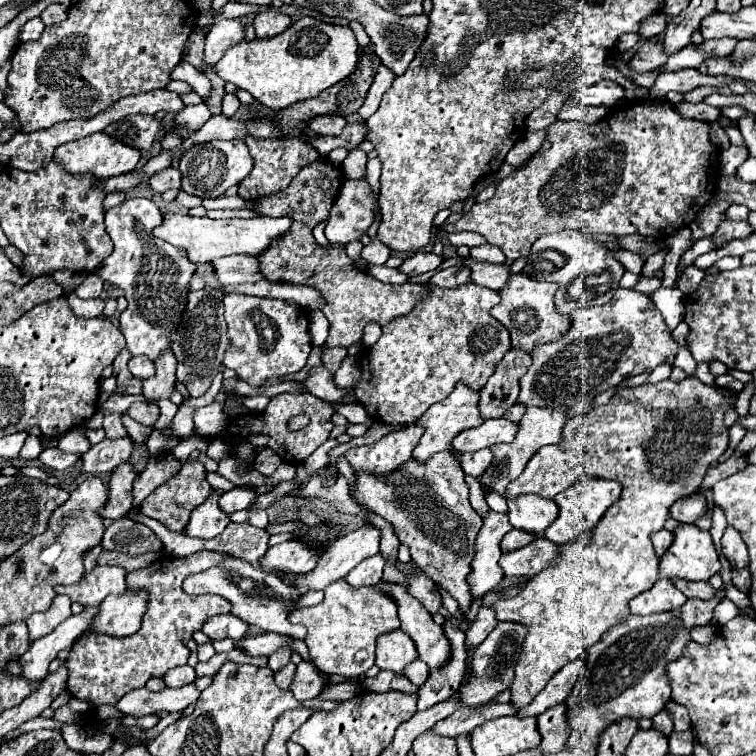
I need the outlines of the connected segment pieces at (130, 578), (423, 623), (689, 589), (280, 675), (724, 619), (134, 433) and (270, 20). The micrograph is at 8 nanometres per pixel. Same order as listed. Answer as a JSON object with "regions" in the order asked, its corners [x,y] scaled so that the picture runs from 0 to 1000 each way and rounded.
{"regions":[[[[261,729],[250,737],[226,737],[216,734],[194,753],[184,753],[168,758],[168,779],[194,782],[194,808],[187,819],[187,832],[171,843],[147,843],[134,837],[118,837],[107,843],[91,866],[91,901],[89,911],[102,925],[118,933],[112,943],[115,954],[126,954],[128,935],[152,933],[163,919],[176,911],[187,911],[194,898],[216,896],[226,882],[245,880],[253,861],[247,858],[247,848],[258,835],[266,835],[274,819],[287,811],[303,811],[306,798],[292,792],[290,787],[245,787],[239,769],[255,758],[274,755],[276,750],[287,750],[300,739],[300,731],[290,729]]],[[[501,771],[504,779],[509,779],[528,800],[528,819],[530,819],[530,835],[541,837],[546,845],[554,872],[565,877],[565,882],[578,885],[594,877],[597,872],[597,851],[589,845],[586,829],[578,827],[567,808],[544,790],[530,774],[517,771]]],[[[890,769],[909,790],[925,790],[925,792],[943,792],[946,790],[946,779],[933,771],[933,769]]],[[[382,877],[380,882],[374,882],[372,888],[366,888],[366,890],[364,890],[364,901],[366,901],[366,906],[369,906],[374,914],[382,914],[390,888],[393,888],[393,882],[390,882],[388,877]]],[[[955,792],[944,807],[942,824],[958,827],[976,813],[976,803],[964,792]]],[[[168,545],[161,548],[160,553],[163,562],[167,565],[176,583],[181,586],[192,586],[190,582],[192,579],[193,582],[196,581],[201,573],[201,567],[198,565],[181,560],[168,548]]],[[[345,15],[340,17],[335,36],[340,44],[340,52],[358,52],[369,44],[374,44],[385,33],[385,22],[366,17],[366,15]]]]}

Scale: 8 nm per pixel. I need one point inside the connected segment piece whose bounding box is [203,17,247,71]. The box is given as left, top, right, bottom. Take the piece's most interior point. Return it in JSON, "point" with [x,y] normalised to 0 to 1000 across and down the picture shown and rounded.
{"point":[302,42]}

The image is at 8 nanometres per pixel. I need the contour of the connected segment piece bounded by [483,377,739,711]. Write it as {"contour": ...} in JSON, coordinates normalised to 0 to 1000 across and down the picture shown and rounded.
{"contour":[[[906,499],[898,507],[880,501],[872,507],[827,512],[824,517],[813,520],[803,536],[753,554],[745,565],[745,583],[716,591],[700,607],[694,623],[679,639],[673,639],[668,647],[668,660],[694,652],[729,657],[747,649],[755,639],[769,636],[774,628],[795,628],[795,634],[819,636],[824,644],[821,660],[806,671],[779,716],[763,713],[761,718],[742,724],[739,745],[700,766],[687,787],[663,792],[657,784],[644,784],[639,790],[639,800],[649,800],[660,821],[681,821],[700,829],[692,864],[681,880],[681,898],[673,909],[676,930],[684,940],[694,938],[745,880],[774,864],[806,829],[824,824],[832,816],[832,795],[864,776],[872,758],[872,737],[864,729],[861,705],[877,700],[880,689],[888,684],[885,671],[896,660],[919,652],[927,644],[938,615],[951,610],[951,604],[962,597],[964,567],[956,562],[956,552],[964,541],[972,541],[975,525],[978,522],[972,522],[972,517],[935,509],[922,499]]]}

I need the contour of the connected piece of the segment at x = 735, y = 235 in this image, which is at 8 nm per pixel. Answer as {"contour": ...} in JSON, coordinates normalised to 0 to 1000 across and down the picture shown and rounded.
{"contour":[[[954,292],[943,316],[946,316],[948,327],[954,327],[956,321],[962,321],[967,316],[978,316],[978,313],[988,313],[988,311],[993,311],[993,300],[988,292]]]}

